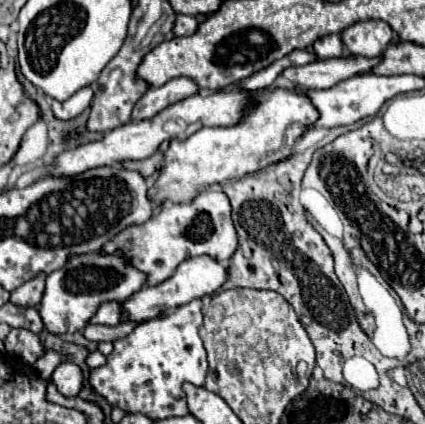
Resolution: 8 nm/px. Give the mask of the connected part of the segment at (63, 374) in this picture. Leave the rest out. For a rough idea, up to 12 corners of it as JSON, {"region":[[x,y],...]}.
{"region":[[73,361],[57,365],[53,381],[61,395],[75,397],[83,373]]}

